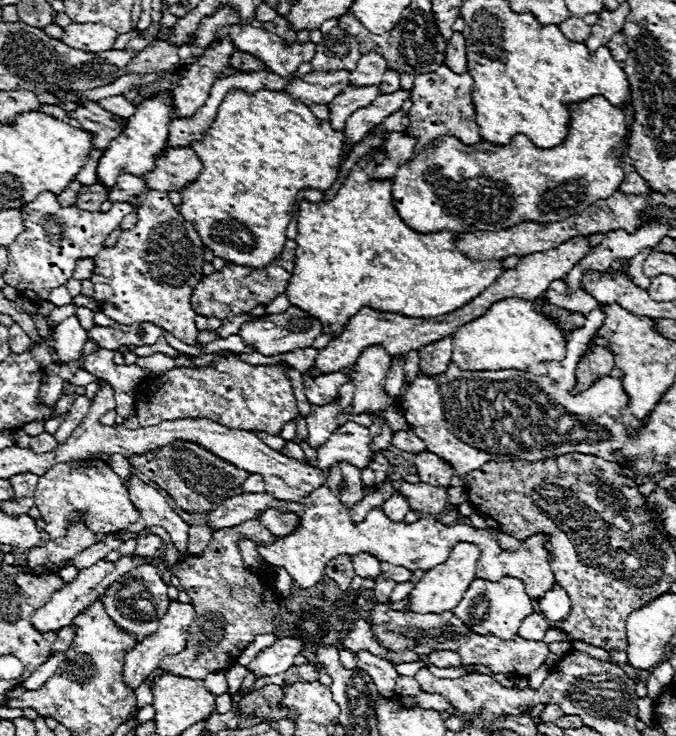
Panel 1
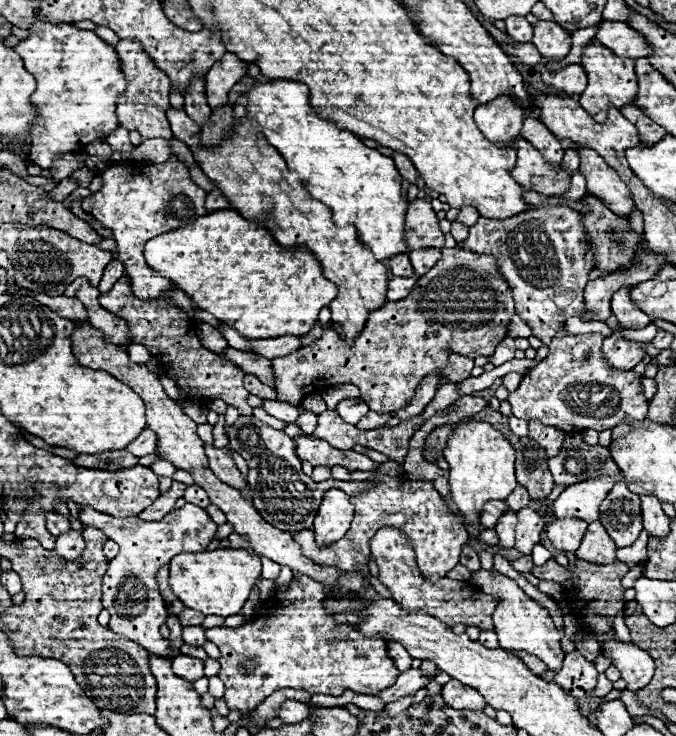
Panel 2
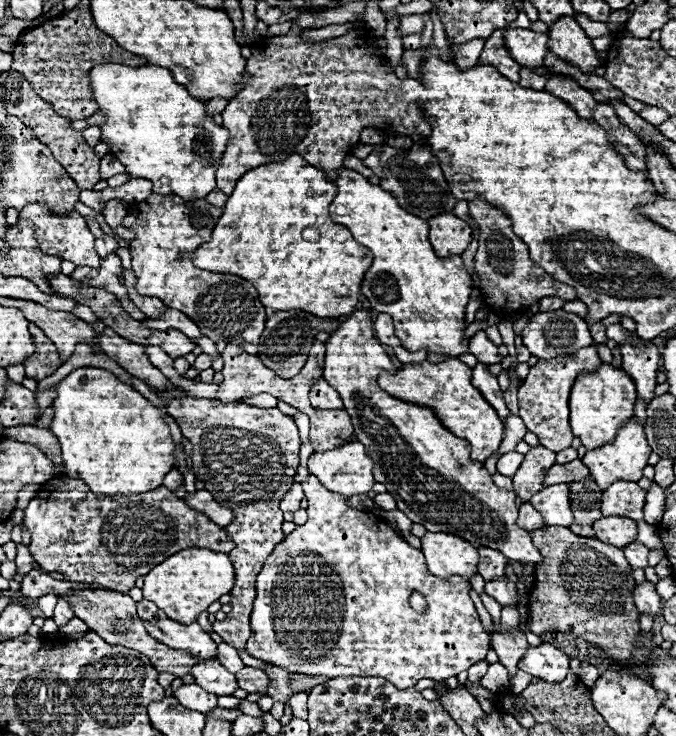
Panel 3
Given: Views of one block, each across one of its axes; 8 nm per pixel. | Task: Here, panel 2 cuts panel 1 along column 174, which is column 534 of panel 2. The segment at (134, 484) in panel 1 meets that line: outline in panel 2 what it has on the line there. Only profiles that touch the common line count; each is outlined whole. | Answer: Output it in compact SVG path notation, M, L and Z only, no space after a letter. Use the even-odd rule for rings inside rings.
M524 508L522 512L518 512L518 526L516 526L516 544L514 548L524 554L530 556L532 548L540 542L540 534L544 530L546 522L542 520L542 516L530 508Z

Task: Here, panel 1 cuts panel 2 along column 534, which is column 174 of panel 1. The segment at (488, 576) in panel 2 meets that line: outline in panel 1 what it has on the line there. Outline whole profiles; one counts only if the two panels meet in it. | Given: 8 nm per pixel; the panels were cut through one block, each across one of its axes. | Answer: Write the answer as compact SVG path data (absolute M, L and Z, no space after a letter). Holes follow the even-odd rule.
M170 602L166 614L160 618L160 626L154 634L146 636L144 640L140 640L136 644L136 648L126 656L126 662L124 662L124 670L122 670L122 676L124 676L124 684L132 690L136 690L144 678L152 676L152 672L160 666L160 660L164 660L166 656L174 656L174 654L180 654L184 648L186 648L186 640L188 640L188 630L190 630L190 624L194 620L194 608L192 604L180 604L180 602Z

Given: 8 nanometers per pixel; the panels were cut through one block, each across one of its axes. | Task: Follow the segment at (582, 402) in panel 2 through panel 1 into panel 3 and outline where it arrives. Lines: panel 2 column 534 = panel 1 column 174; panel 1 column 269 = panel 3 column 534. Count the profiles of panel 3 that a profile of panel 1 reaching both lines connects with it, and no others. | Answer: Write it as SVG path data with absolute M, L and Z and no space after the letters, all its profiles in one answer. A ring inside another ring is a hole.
M592 344L588 348L582 348L580 352L566 356L564 362L562 360L538 360L538 364L530 368L528 376L522 380L522 384L518 388L518 402L520 402L518 416L524 420L526 428L538 436L542 446L546 446L554 452L560 452L572 444L574 434L568 424L570 390L572 390L578 374L596 372L600 368L600 364L602 364L602 360L598 356L598 344Z

